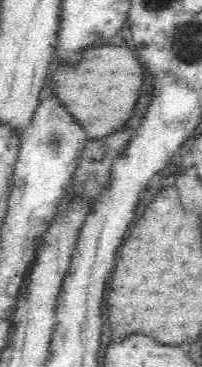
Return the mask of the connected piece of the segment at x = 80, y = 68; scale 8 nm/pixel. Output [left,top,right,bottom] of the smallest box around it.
[47,44,146,139]

